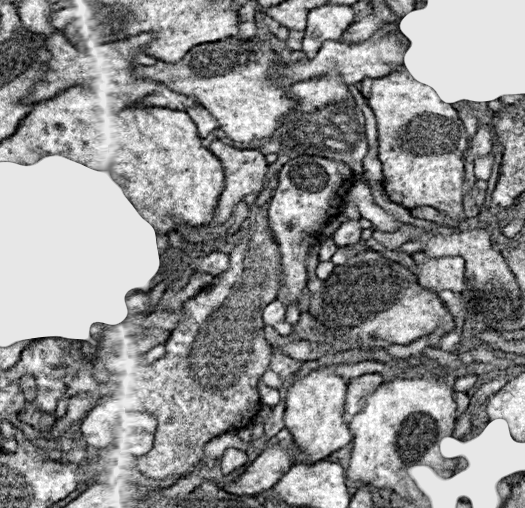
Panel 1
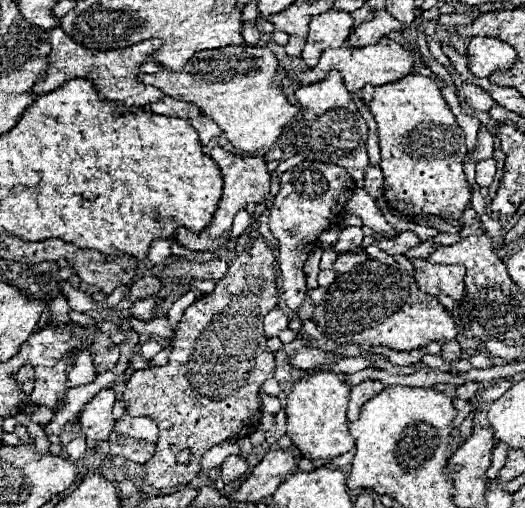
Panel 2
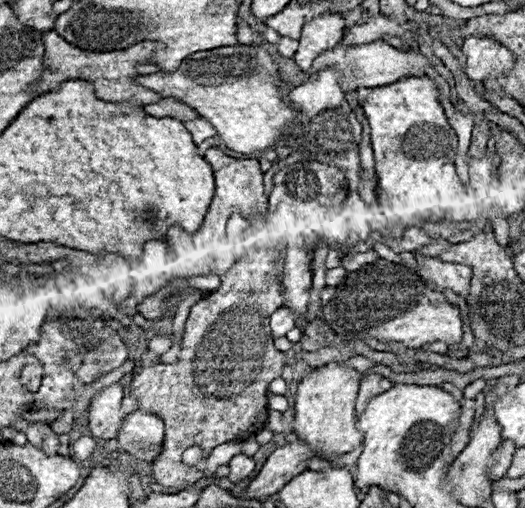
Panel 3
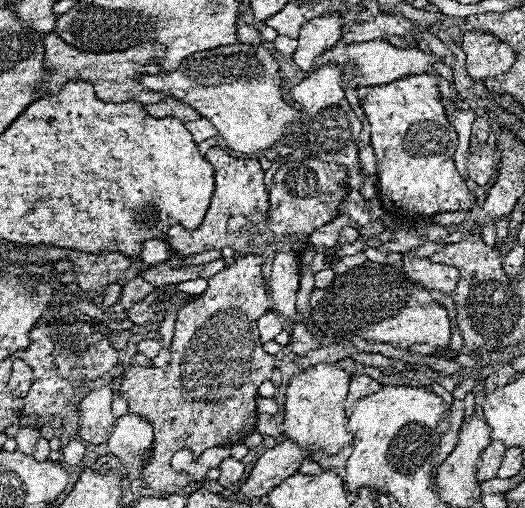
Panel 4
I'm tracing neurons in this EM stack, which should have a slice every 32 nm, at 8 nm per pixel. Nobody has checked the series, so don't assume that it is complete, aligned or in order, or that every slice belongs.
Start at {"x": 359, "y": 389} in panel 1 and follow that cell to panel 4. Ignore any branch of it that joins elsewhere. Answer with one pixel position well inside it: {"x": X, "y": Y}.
{"x": 360, "y": 386}

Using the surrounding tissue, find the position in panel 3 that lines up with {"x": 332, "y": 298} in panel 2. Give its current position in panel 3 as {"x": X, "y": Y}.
{"x": 339, "y": 296}

